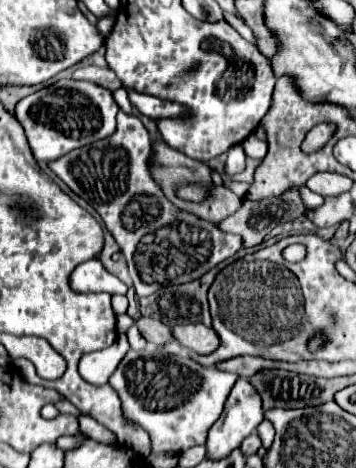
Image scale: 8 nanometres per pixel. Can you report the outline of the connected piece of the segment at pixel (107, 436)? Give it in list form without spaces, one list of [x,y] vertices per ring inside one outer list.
[[[80,414],[78,416],[80,431],[91,439],[102,443],[116,442],[116,436],[102,424],[96,422],[88,415]]]

